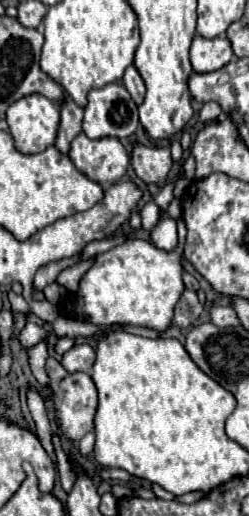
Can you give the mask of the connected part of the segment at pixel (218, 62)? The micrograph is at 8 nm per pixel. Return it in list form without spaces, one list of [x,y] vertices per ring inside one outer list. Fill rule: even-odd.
[[[195,36],[193,44],[191,44],[191,64],[193,64],[193,72],[197,74],[205,74],[205,72],[215,72],[221,70],[223,66],[227,66],[233,58],[231,52],[231,44],[227,42],[227,38],[213,38],[207,40],[203,36]]]

